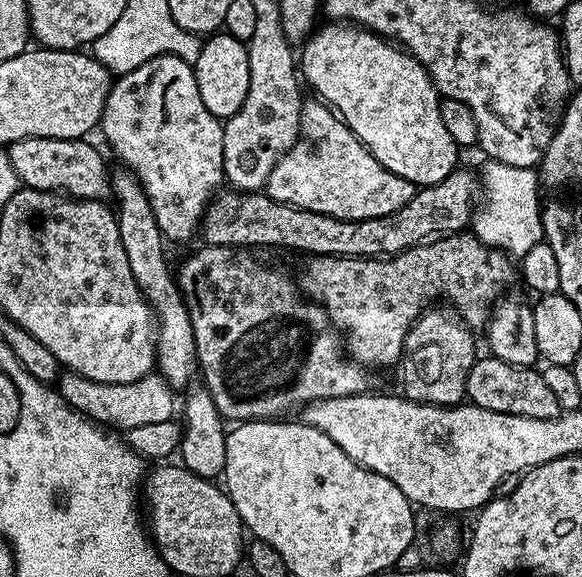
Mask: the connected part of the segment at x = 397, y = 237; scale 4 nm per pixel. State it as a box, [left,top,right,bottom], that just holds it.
[202,168,482,258]

